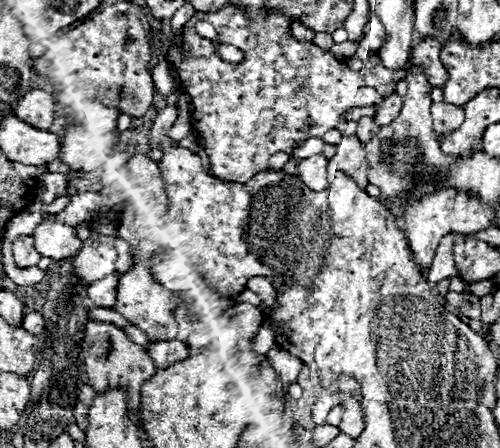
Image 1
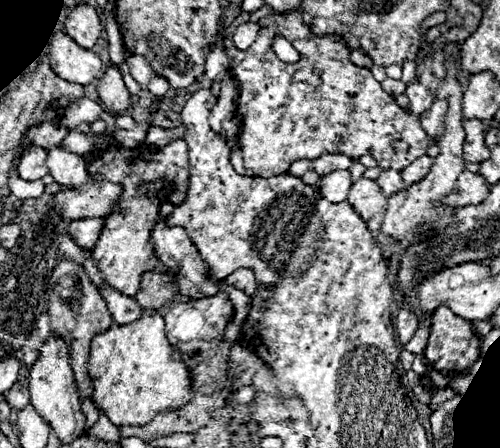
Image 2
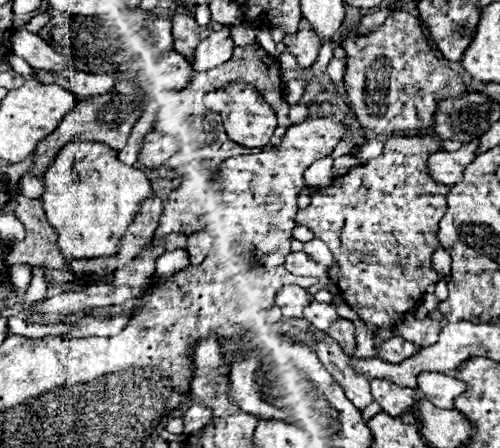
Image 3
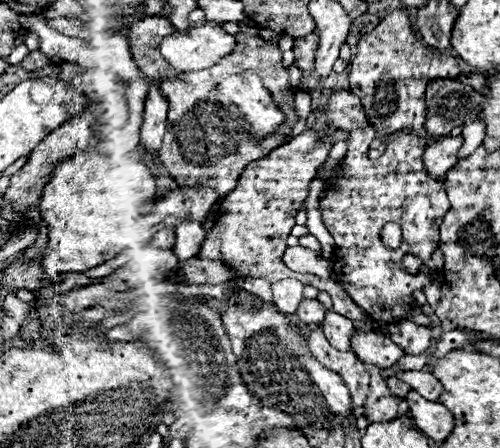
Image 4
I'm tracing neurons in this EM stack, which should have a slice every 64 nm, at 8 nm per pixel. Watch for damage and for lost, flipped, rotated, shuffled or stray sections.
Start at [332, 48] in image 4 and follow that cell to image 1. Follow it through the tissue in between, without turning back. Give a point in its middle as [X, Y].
[21, 142]

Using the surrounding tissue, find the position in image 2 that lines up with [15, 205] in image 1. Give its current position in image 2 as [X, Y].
[36, 112]

